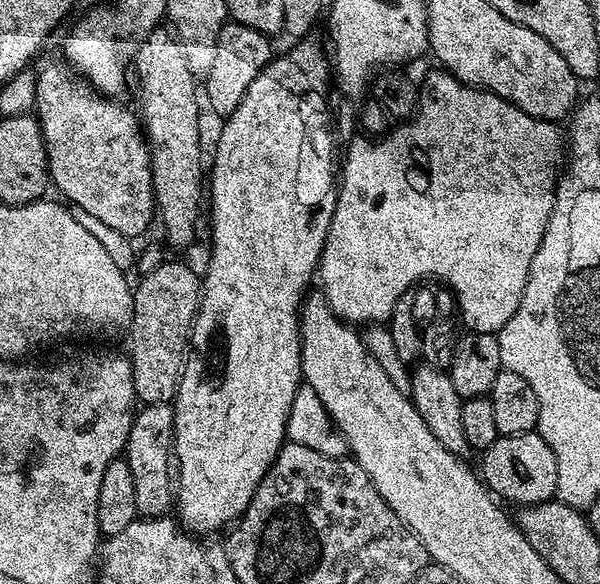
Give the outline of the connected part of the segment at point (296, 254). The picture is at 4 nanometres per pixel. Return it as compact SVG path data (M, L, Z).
M312 38L300 39L298 43L296 43L299 45L297 45L292 52L287 52L284 56L276 55L274 59L272 59L271 63L264 66L263 72L261 74L257 74L257 78L253 78L253 82L249 82L249 86L245 90L245 96L241 98L241 102L237 106L237 110L233 110L233 114L222 121L223 129L220 130L219 141L215 144L215 157L212 158L211 164L209 160L209 188L211 184L211 257L207 260L207 273L202 273L201 276L201 295L195 309L195 319L192 320L191 327L189 329L189 351L186 353L183 361L183 367L179 373L179 386L175 389L173 397L173 411L175 413L172 424L173 456L177 461L177 487L173 492L173 500L177 505L177 508L179 504L179 516L177 515L178 523L191 534L207 534L203 532L215 532L218 528L223 527L223 529L226 529L232 521L243 515L243 511L249 506L249 502L253 498L253 494L257 490L257 486L265 478L267 471L271 469L271 463L274 462L275 455L277 455L279 449L282 448L285 443L285 437L287 434L287 415L289 414L291 403L293 402L295 392L299 388L301 377L303 375L303 367L301 366L301 358L299 357L299 341L301 339L301 305L304 303L305 293L308 291L308 289L306 290L307 283L309 283L310 280L312 283L313 277L316 275L319 266L319 256L323 252L323 247L327 241L327 231L329 230L331 219L335 213L335 197L337 195L337 156L335 160L336 133L333 131L333 120L331 124L331 116L327 113L326 104L327 76L329 80L329 60L328 57L327 60L323 57L322 46L319 45L317 41L311 39Z

